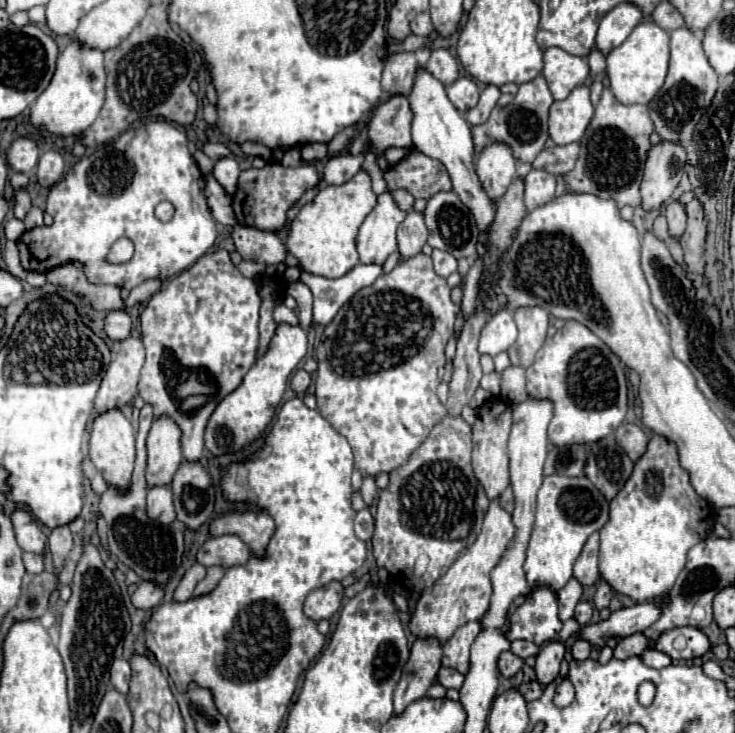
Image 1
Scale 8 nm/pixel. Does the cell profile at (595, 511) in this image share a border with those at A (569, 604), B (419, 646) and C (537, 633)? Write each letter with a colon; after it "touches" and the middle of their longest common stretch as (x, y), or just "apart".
A: touches (564, 585)
B: apart
C: touches (545, 587)

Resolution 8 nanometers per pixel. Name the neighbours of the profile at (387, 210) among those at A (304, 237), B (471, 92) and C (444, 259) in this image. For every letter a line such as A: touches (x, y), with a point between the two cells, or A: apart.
A: touches (359, 228)
B: apart
C: apart

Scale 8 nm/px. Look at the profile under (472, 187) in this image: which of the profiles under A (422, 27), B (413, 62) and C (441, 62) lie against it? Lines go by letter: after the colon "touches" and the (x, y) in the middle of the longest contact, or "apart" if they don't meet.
A: apart
B: touches (413, 79)
C: touches (434, 77)

